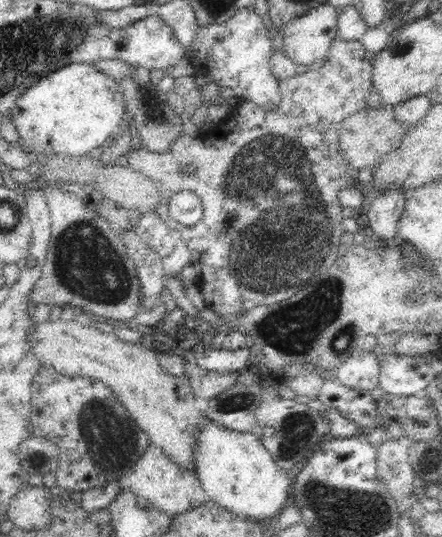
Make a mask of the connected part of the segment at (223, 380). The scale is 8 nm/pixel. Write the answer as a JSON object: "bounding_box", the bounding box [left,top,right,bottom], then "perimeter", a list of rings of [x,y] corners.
{"bounding_box":[185,354,237,400],"perimeter":[[[193,354],[185,357],[185,377],[189,379],[192,392],[198,398],[210,400],[228,391],[237,383],[235,374],[219,374],[214,371],[206,371],[196,365]]]}

